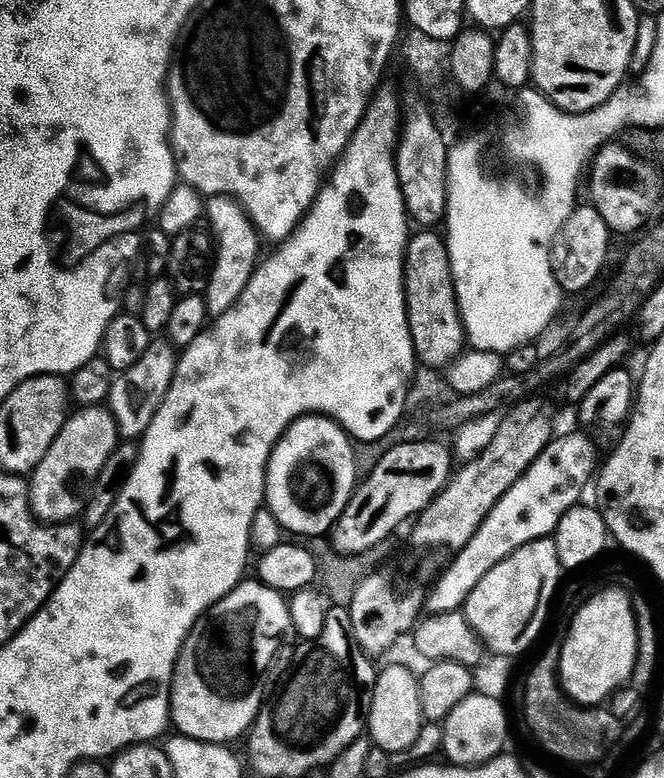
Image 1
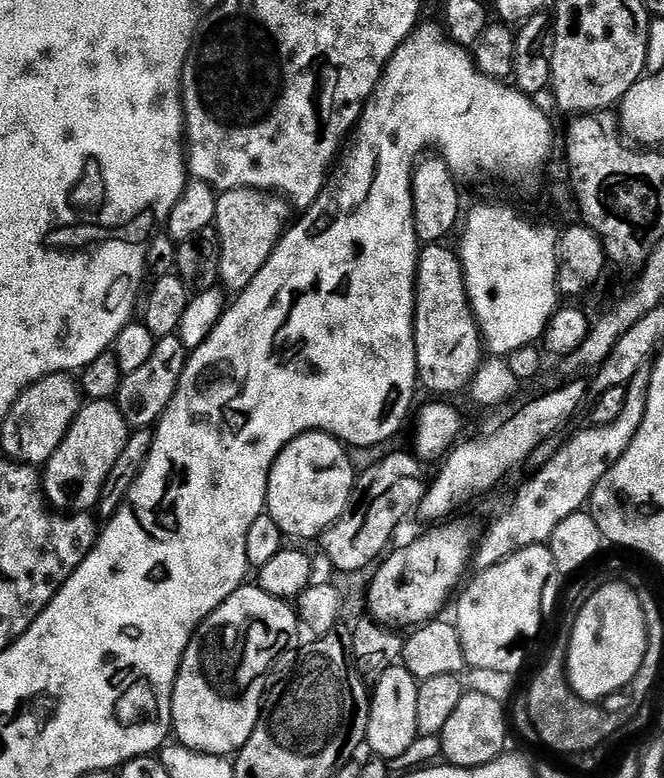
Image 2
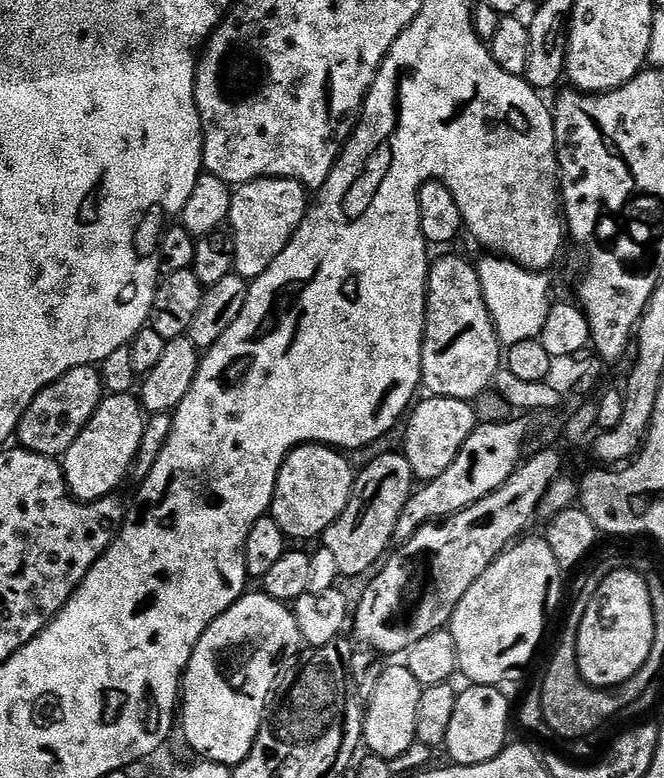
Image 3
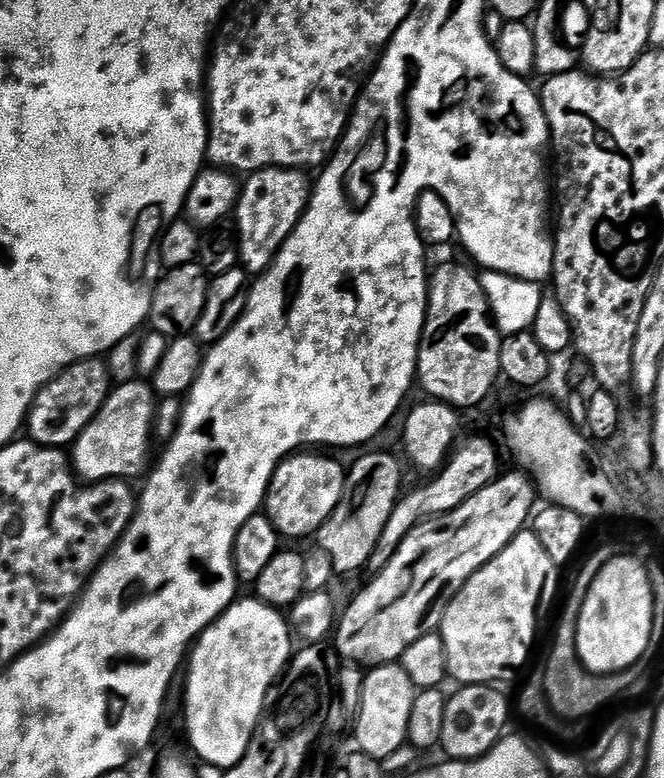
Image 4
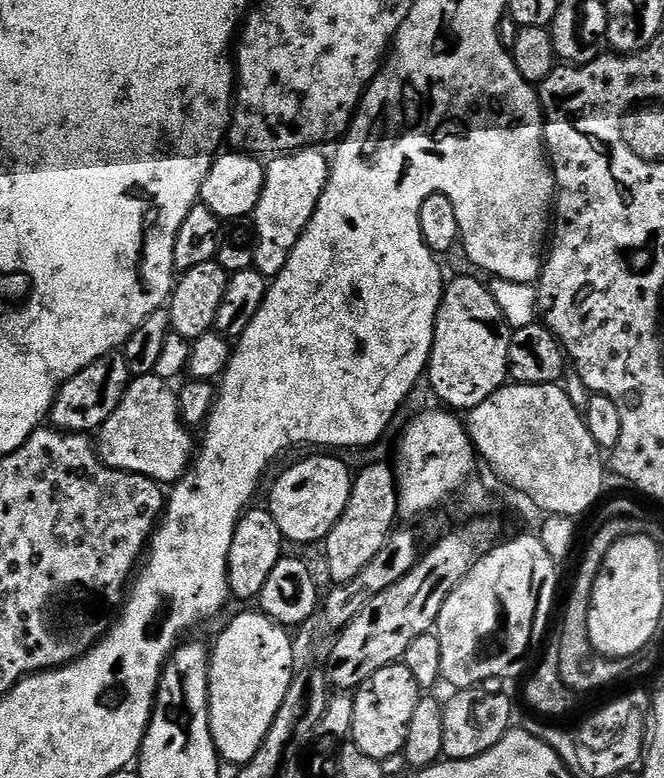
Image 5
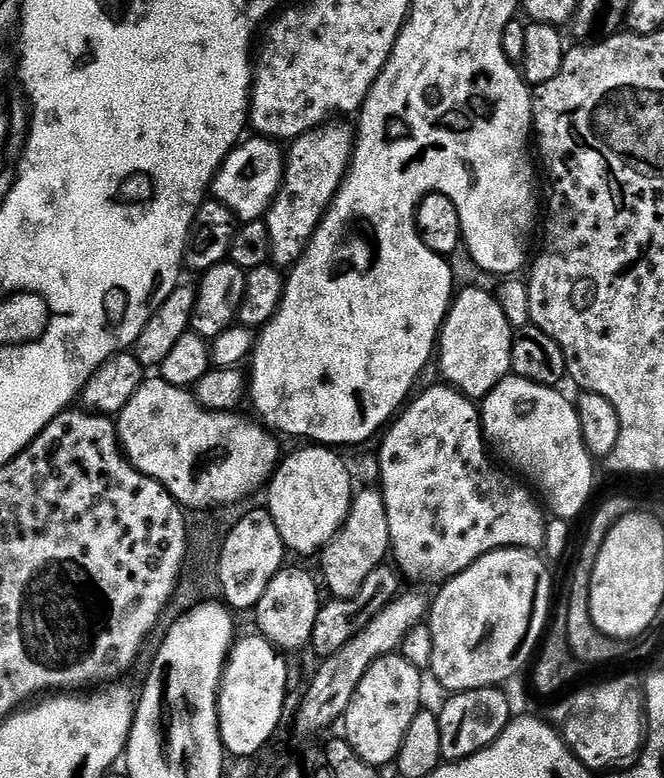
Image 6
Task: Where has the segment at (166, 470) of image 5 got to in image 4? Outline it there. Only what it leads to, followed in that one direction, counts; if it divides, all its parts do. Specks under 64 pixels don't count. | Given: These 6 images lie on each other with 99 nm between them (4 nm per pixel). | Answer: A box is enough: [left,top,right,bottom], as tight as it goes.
[70,382,152,481]

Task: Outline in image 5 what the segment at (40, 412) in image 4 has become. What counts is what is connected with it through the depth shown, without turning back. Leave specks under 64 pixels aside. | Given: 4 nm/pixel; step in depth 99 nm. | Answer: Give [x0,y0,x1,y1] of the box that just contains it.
[51,354,130,433]

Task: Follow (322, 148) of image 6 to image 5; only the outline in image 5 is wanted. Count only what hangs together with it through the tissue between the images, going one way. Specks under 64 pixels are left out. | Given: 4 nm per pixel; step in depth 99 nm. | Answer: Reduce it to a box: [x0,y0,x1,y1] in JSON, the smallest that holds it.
[254,147,329,278]

